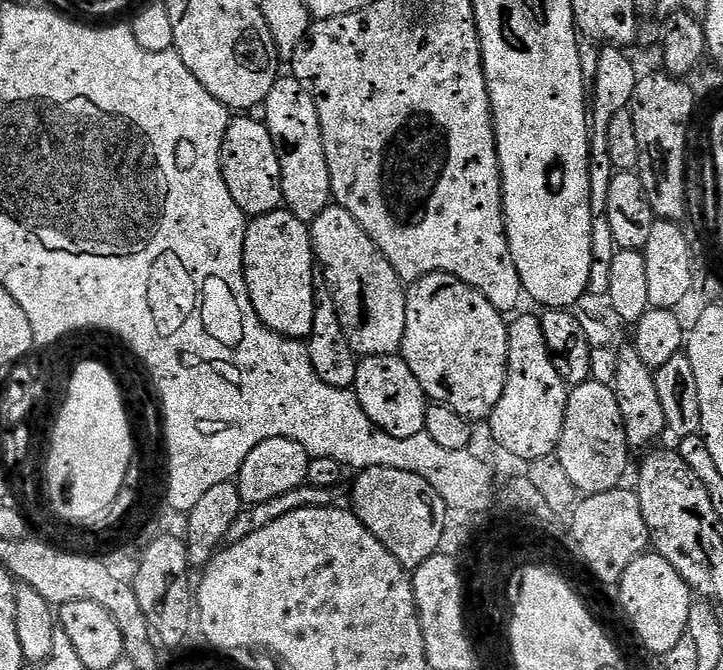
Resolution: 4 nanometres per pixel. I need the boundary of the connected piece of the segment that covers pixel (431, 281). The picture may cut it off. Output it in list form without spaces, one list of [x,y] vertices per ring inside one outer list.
[[[439,274],[425,276],[409,288],[408,300],[406,296],[403,301],[404,333],[399,351],[409,376],[431,403],[449,408],[453,417],[487,421],[500,397],[502,364],[496,361],[492,332],[483,314],[468,301],[473,299],[472,289]]]

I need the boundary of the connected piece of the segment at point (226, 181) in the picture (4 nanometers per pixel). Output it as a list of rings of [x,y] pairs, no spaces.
[[[236,118],[224,132],[224,141],[220,144],[218,180],[235,211],[240,214],[245,212],[248,218],[255,218],[277,211],[281,199],[278,176],[270,163],[268,132],[259,119],[248,119],[252,118]]]

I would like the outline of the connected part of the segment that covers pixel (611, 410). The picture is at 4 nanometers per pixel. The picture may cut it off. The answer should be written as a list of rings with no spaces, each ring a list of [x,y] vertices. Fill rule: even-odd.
[[[604,382],[591,383],[577,383],[575,385],[577,388],[566,396],[562,434],[554,453],[554,456],[562,456],[558,471],[585,497],[602,494],[602,486],[608,486],[608,491],[617,490],[618,485],[614,482],[614,476],[619,476],[614,472],[614,468],[610,470],[602,468],[606,472],[600,472],[600,468],[594,468],[594,450],[596,446],[600,446],[600,440],[604,440],[602,434],[606,432],[606,426],[613,424],[618,419],[618,415],[609,385]]]

